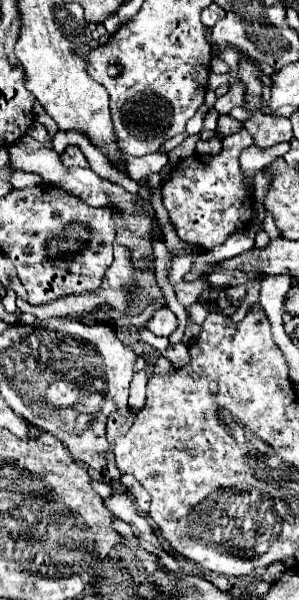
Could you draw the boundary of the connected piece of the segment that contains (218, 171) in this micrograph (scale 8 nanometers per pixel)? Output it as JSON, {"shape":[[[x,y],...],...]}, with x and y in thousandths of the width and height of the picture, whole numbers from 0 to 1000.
{"shape":[[[806,217],[739,237],[746,247],[732,257],[612,267],[545,310],[545,340],[565,350],[585,387],[619,403],[706,407],[706,413],[753,403],[773,387],[819,380],[846,360],[839,323],[819,317],[819,293],[799,272],[806,250],[839,243],[846,230],[826,217]]]}

